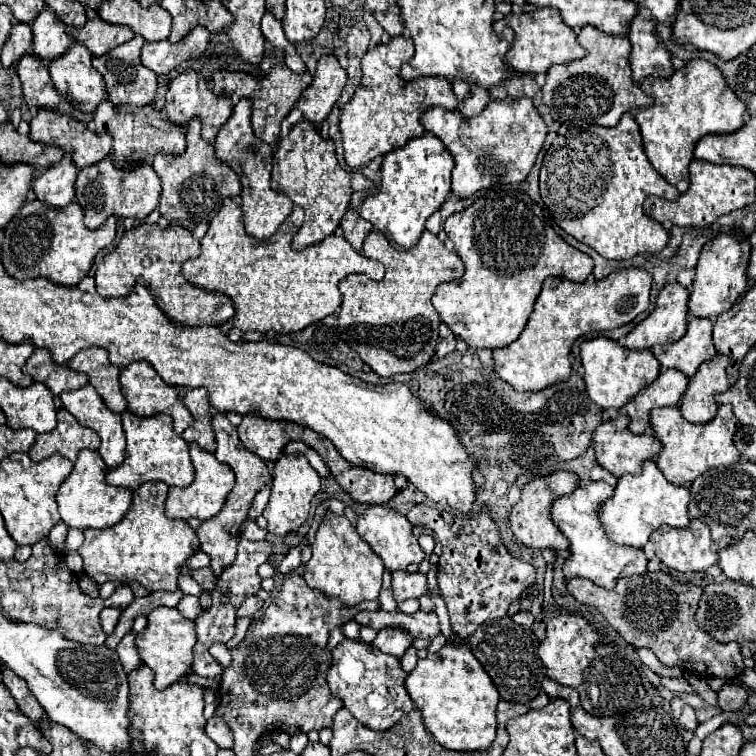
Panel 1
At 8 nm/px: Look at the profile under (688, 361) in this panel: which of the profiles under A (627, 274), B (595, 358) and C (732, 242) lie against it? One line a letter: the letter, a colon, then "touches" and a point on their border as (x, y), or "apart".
A: apart
B: touches (656, 359)
C: touches (700, 317)

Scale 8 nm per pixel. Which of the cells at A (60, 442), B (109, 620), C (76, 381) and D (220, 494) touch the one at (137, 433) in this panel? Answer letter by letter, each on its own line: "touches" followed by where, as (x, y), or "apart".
A: apart
B: apart
C: apart
D: touches (193, 469)

